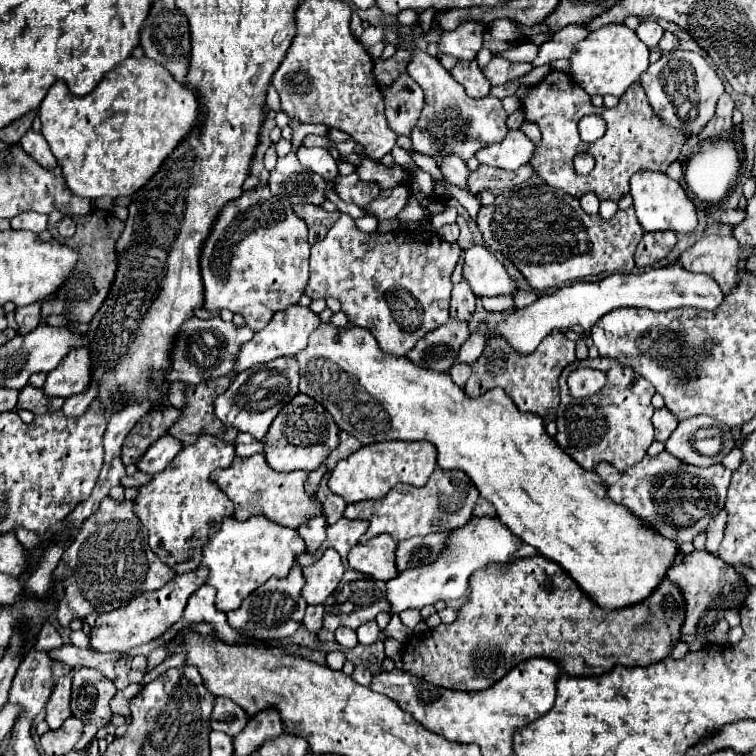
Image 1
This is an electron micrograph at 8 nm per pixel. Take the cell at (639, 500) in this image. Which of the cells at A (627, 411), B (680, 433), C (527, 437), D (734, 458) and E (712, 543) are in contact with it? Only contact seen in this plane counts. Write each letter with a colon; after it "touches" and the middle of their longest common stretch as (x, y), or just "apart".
A: touches (617, 468)
B: touches (689, 463)
C: touches (632, 511)
D: touches (726, 467)
E: touches (713, 518)

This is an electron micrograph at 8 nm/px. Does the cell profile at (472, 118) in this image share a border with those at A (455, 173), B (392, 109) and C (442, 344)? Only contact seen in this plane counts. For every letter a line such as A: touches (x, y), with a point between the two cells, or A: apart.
A: touches (452, 155)
B: touches (424, 100)
C: apart

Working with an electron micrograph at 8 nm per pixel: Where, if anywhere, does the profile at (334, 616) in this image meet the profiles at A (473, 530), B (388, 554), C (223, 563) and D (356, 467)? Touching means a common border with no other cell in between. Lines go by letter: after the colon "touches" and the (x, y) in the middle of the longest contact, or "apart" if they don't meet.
A: touches (385, 598)
B: touches (366, 575)
C: apart
D: apart

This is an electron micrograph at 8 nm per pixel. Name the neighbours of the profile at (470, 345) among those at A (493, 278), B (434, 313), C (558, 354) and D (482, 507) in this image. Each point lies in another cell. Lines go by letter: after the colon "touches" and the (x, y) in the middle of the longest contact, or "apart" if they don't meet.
A: apart
B: apart
C: touches (481, 352)
D: apart

